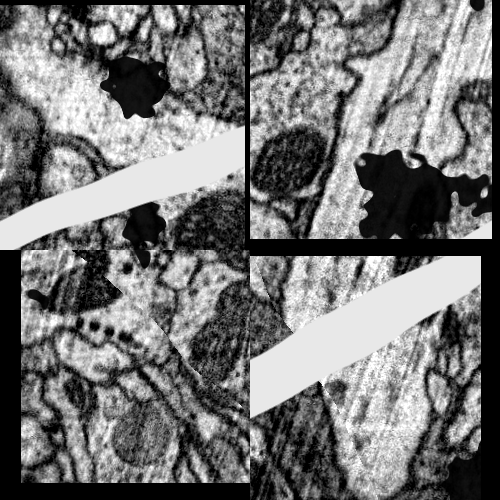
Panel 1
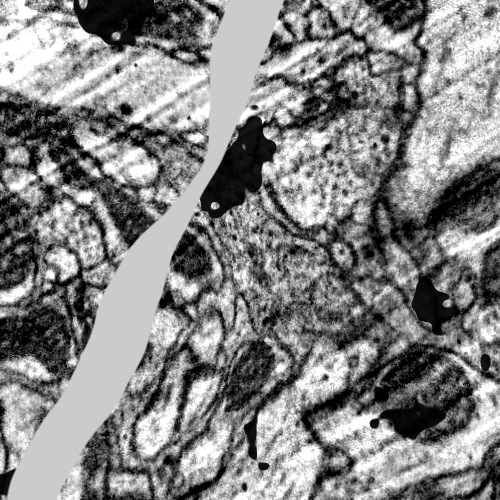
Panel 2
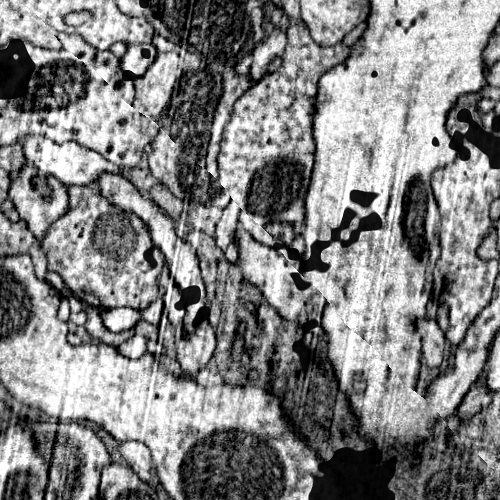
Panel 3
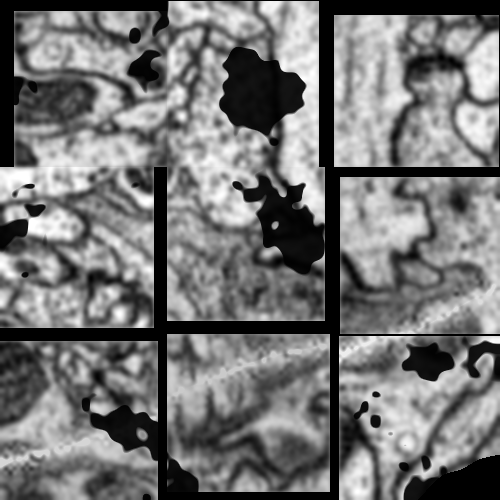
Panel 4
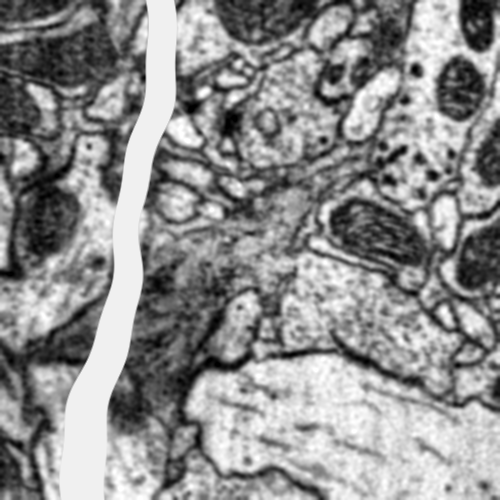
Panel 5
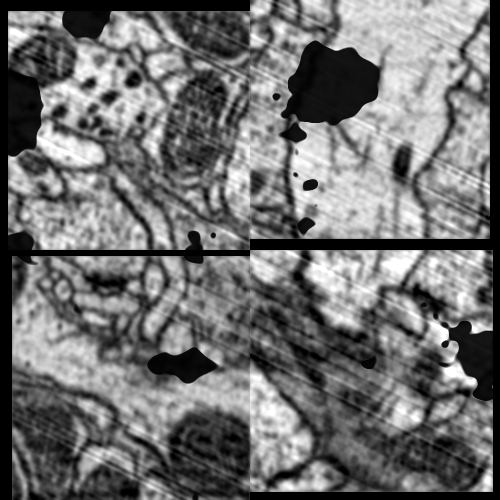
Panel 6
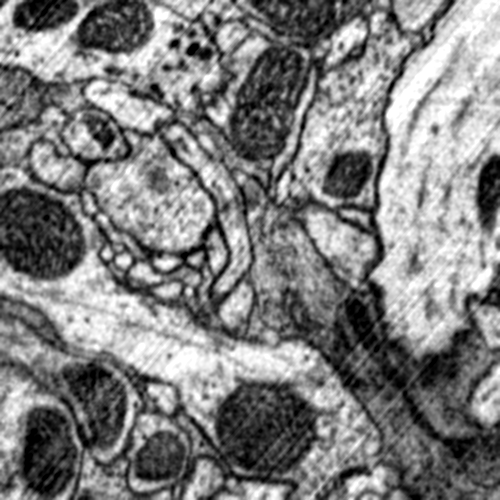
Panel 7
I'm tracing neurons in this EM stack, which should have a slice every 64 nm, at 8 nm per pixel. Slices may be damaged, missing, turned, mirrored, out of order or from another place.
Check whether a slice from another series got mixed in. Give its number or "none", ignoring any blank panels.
none

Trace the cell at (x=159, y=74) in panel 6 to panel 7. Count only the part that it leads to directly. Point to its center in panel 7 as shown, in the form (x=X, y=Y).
(x=227, y=35)

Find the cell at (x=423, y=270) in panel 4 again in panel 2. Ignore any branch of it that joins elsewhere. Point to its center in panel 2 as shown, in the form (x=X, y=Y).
(x=402, y=269)

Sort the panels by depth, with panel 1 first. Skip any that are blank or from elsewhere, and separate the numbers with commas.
1, 3, 7, 6, 5, 4, 2

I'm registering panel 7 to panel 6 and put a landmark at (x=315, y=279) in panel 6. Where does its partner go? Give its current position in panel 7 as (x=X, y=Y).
(x=397, y=276)

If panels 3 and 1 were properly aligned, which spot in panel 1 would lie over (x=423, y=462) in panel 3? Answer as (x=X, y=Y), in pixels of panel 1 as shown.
(x=395, y=472)

